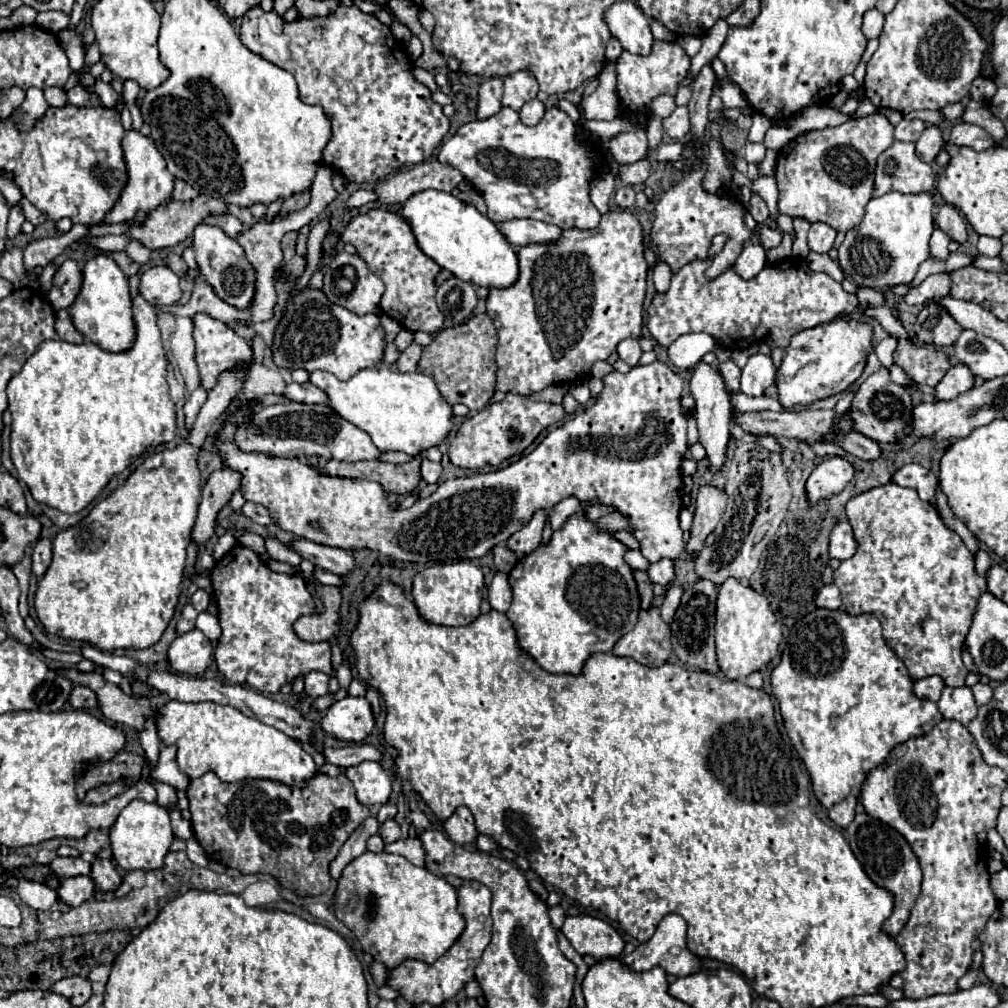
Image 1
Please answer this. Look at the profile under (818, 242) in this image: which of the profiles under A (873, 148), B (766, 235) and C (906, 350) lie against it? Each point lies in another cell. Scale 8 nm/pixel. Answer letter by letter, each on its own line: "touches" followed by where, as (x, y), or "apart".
A: touches (827, 224)
B: apart
C: apart

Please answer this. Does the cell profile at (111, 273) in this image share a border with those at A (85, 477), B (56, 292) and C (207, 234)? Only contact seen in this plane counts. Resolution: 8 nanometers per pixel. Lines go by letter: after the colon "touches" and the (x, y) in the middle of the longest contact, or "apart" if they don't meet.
A: touches (132, 344)
B: touches (80, 288)
C: apart

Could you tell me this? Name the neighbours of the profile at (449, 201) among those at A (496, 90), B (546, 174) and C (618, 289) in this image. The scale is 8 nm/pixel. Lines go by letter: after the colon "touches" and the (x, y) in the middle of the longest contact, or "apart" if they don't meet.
A: apart
B: touches (490, 219)
C: touches (516, 278)

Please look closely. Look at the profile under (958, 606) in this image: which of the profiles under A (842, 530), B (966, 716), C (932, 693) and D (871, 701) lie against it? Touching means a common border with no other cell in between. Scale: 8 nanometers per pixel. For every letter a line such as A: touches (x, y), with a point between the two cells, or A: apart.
A: touches (854, 539)
B: touches (955, 686)
C: touches (933, 675)
D: touches (884, 638)

